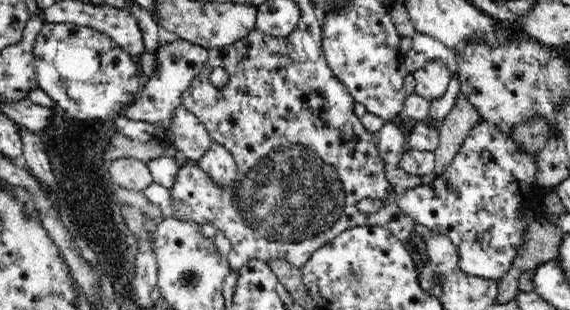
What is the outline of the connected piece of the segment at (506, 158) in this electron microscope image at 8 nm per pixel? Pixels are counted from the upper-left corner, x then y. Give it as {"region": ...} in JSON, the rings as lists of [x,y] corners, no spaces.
{"region":[[[485,120],[479,122],[477,126],[471,128],[471,132],[467,134],[465,142],[461,144],[461,150],[457,152],[457,156],[453,158],[451,166],[437,174],[437,178],[433,178],[433,182],[429,182],[429,186],[417,186],[413,190],[395,194],[395,204],[399,208],[403,208],[403,212],[407,212],[413,222],[433,230],[435,234],[445,234],[459,250],[459,270],[465,276],[471,278],[485,278],[485,280],[501,280],[513,266],[519,250],[523,248],[521,244],[521,216],[517,216],[517,208],[521,206],[521,202],[525,200],[525,196],[529,196],[529,210],[533,210],[535,206],[541,206],[541,200],[545,194],[549,194],[551,190],[545,188],[539,192],[533,188],[533,184],[529,180],[533,180],[535,176],[535,158],[529,156],[527,152],[521,152],[519,146],[513,142],[511,138],[511,128],[509,126],[495,126],[495,124],[487,124]]]}

